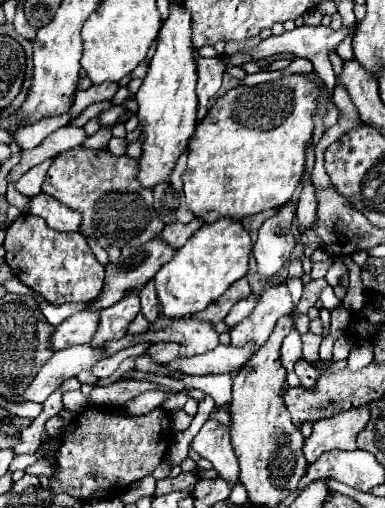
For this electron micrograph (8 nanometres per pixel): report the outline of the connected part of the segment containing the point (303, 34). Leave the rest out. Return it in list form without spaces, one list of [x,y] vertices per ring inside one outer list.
[[[300,26],[300,28],[294,28],[292,32],[284,32],[282,36],[270,36],[266,40],[262,40],[254,50],[248,50],[248,52],[238,52],[238,54],[232,54],[232,56],[224,56],[228,60],[228,64],[238,64],[242,66],[244,62],[250,62],[250,60],[262,60],[262,58],[268,58],[268,56],[274,56],[274,54],[294,54],[298,58],[306,58],[312,62],[314,66],[314,74],[324,82],[324,86],[328,90],[332,90],[336,86],[336,76],[334,76],[334,70],[332,70],[332,64],[330,64],[330,52],[336,50],[336,46],[346,38],[350,36],[354,28],[340,28],[340,30],[332,30],[328,26]]]

